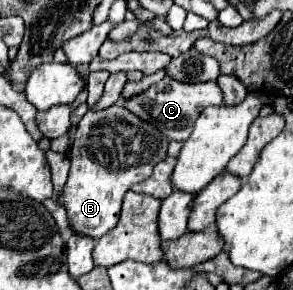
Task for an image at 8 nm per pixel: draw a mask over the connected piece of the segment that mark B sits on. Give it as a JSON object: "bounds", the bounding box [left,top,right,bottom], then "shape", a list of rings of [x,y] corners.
{"bounds":[57,106,169,240],"shape":[[[111,106],[111,108],[99,110],[99,112],[89,110],[77,124],[71,146],[69,178],[57,196],[57,202],[67,210],[67,220],[69,220],[69,226],[73,228],[73,232],[79,236],[83,234],[83,236],[91,236],[97,240],[103,234],[107,234],[109,230],[113,230],[113,226],[119,222],[119,210],[121,210],[125,192],[129,190],[131,184],[141,182],[143,178],[151,176],[153,166],[167,156],[167,146],[169,146],[169,140],[165,138],[165,134],[161,134],[159,130],[147,132],[147,130],[139,128],[137,116],[123,106]]]}

